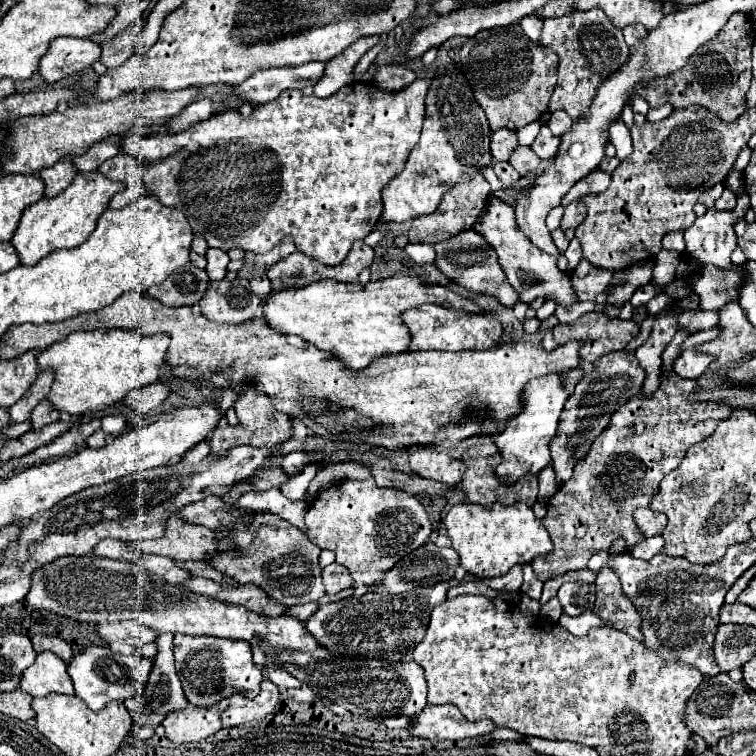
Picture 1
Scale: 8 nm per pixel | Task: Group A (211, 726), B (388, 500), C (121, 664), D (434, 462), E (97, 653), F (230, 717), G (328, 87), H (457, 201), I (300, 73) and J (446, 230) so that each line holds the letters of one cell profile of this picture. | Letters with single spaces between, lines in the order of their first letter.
A
B
C E
D
F
G
H J
I

